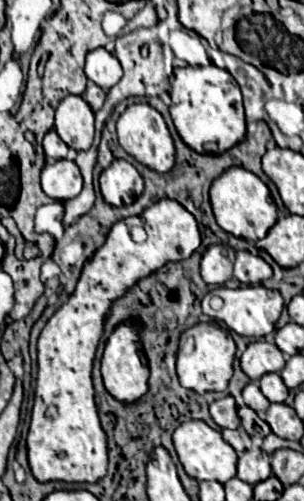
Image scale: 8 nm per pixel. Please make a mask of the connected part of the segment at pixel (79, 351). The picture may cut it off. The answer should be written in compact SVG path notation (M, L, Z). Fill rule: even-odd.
M160 199L152 207L148 207L140 217L128 217L118 221L102 247L96 249L96 253L86 261L82 277L76 285L76 291L70 295L70 299L52 315L52 319L46 323L46 327L40 333L38 339L38 379L34 393L34 409L32 409L32 421L28 431L28 461L32 475L40 483L50 481L66 481L66 483L96 483L106 475L108 467L108 441L106 433L100 425L98 409L94 403L94 387L92 387L92 363L96 357L98 341L104 333L106 317L110 315L112 303L120 297L124 297L140 279L152 275L160 267L164 267L170 261L182 261L188 259L196 249L200 247L200 231L198 223L192 213L188 213L178 201L172 199ZM142 225L148 233L148 239L144 243L134 243L130 239L130 227ZM54 405L58 409L58 415L54 419L46 417L46 409Z

